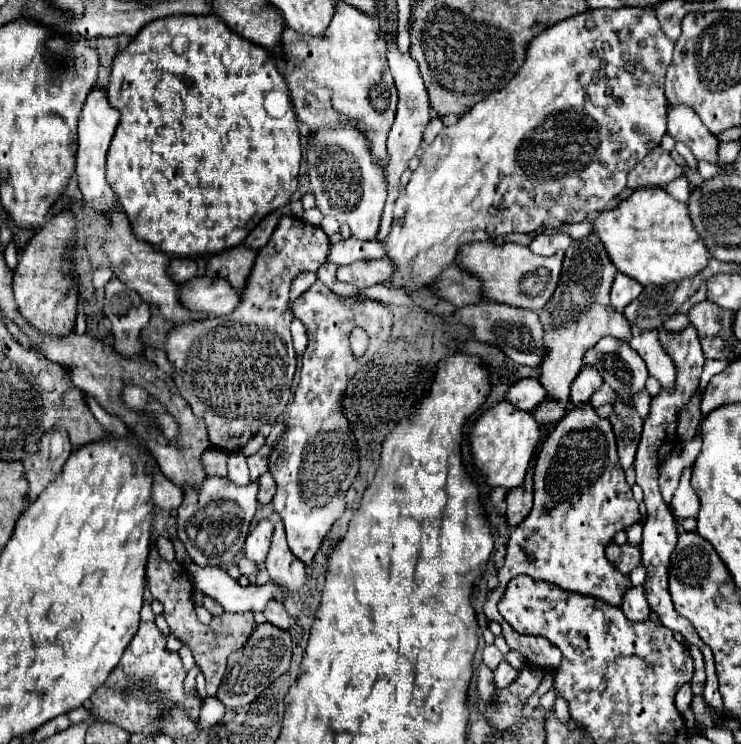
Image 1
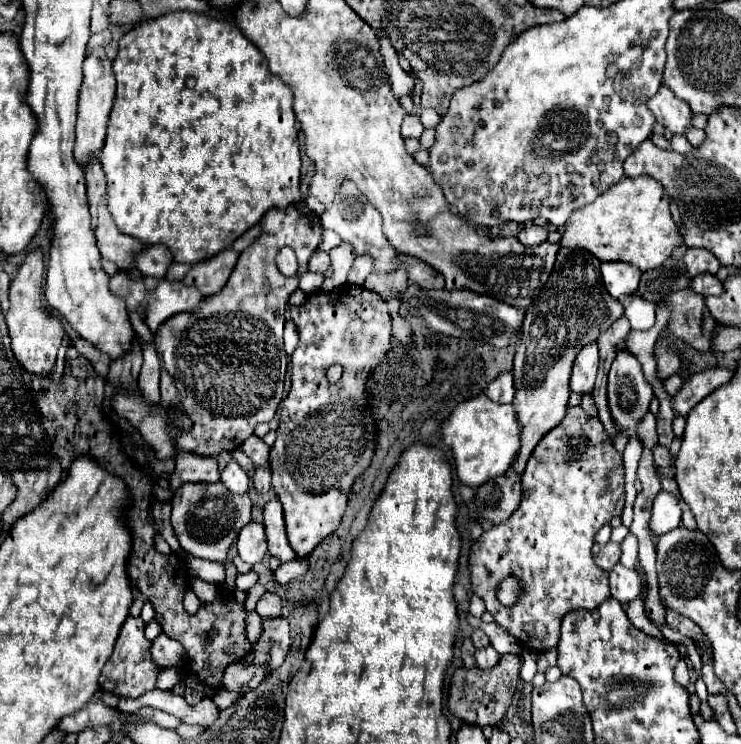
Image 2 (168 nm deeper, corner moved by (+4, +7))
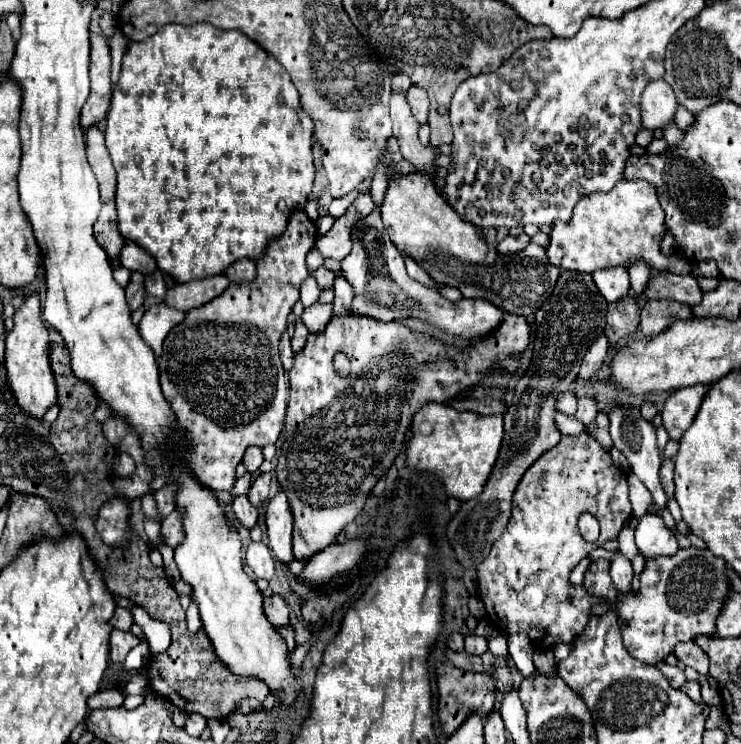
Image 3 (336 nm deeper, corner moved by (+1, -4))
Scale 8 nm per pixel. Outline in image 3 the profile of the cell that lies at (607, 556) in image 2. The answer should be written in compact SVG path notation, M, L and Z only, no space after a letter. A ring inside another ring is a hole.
M605 559L593 561L585 573L583 585L589 593L615 601L615 589L613 589L611 577L609 577L609 561L605 561Z

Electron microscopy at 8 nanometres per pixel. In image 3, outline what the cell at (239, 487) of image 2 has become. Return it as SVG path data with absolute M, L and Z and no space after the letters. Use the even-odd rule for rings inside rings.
M237 495L237 497L233 497L231 507L233 507L233 511L235 511L235 515L237 515L237 519L241 521L243 527L251 529L251 527L257 523L259 513L257 513L257 509L249 503L247 495Z

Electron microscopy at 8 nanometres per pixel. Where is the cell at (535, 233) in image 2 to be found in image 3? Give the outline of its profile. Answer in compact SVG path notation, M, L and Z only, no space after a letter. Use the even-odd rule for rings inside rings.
M521 233L519 237L505 237L499 245L497 245L497 251L501 253L501 255L511 255L511 253L517 253L517 251L521 251L521 249L525 249L527 245L531 243L531 237L529 235L525 235L525 233Z

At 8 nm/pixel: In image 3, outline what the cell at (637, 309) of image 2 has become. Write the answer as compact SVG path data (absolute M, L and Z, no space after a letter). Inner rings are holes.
M641 261L631 263L631 267L627 269L629 277L631 277L631 291L635 297L643 297L641 293L647 289L649 285L649 267Z

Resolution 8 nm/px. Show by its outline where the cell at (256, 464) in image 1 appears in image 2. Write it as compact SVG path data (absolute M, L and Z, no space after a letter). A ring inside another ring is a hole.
M238 448L238 450L234 450L234 460L238 462L238 466L248 474L248 476L252 476L254 474L254 470L256 470L256 466L254 466L254 462Z

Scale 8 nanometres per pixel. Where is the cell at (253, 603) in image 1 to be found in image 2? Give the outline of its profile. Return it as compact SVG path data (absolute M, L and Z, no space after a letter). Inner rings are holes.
M296 558L296 560L290 560L290 562L284 562L276 572L274 572L274 580L278 584L288 584L290 580L298 578L298 576L304 576L308 572L308 560L306 558Z

